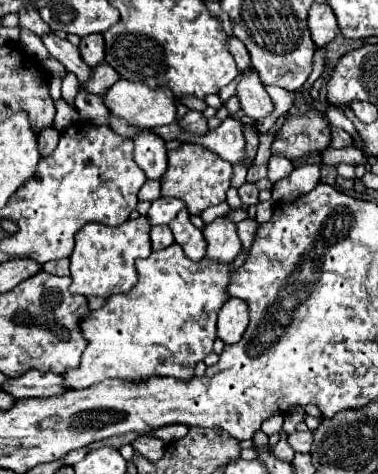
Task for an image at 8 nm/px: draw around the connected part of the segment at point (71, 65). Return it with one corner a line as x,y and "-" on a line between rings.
45,33
45,35
41,37
41,41
43,41
43,45
47,47
47,51
49,51
51,57
59,59
59,61
67,67
67,71
71,71
71,73
77,75
79,85
83,85
83,83
89,81
91,69
83,63
83,59
81,59
81,55
79,55
79,49
77,49
75,45
71,45
67,39
57,37
55,33

